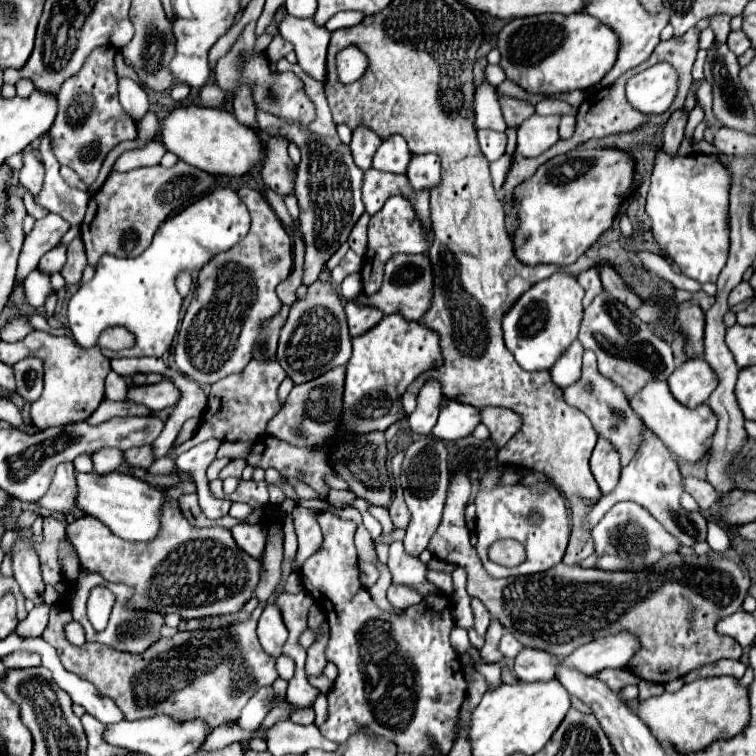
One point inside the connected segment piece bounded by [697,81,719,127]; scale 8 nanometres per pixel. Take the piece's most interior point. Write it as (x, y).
(704, 93)

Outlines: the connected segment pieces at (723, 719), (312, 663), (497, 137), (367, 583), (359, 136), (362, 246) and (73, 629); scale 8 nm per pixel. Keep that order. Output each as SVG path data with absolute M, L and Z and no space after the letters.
M735 677L695 679L675 693L665 691L659 697L639 703L637 711L657 741L669 741L683 755L701 751L713 741L735 737L751 721L749 689L739 685L739 679Z
M323 635L307 649L307 663L305 663L307 677L321 677L323 675L323 669L327 665L327 659L323 655L327 639L329 639L329 635Z
M479 129L477 139L479 139L479 147L481 147L483 155L489 161L497 161L505 153L505 145L507 145L505 133L497 133L491 129Z
M362 560L358 561L358 568L362 585L366 588L373 586L379 578L379 571L377 568L374 565L366 563Z
M357 127L353 131L353 139L351 139L349 147L353 153L355 165L359 165L361 171L369 171L373 167L373 157L377 153L379 145L381 145L381 139L373 131L367 131L363 127Z
M363 213L359 223L353 227L351 235L349 235L349 247L359 255L363 257L365 249L367 249L367 223L369 223L369 215Z
M71 621L67 627L65 627L65 637L73 643L73 645L83 645L85 643L85 635L83 635L83 627L75 621Z

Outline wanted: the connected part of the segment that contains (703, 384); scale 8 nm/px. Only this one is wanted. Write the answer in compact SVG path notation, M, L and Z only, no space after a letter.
M701 357L689 359L683 365L677 367L675 373L667 379L669 389L673 397L683 403L685 407L697 407L699 403L705 403L715 385L719 383L715 371L707 367L707 361Z

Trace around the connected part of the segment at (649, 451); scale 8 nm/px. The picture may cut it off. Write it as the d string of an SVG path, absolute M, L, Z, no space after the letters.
M643 427L641 445L639 445L635 457L631 459L631 463L627 467L623 467L617 487L611 491L611 495L601 497L597 507L593 507L593 511L589 513L589 529L617 501L635 501L637 505L645 507L675 539L679 539L679 543L691 547L695 541L705 541L705 537L707 537L707 519L701 513L681 509L681 505L679 505L681 493L683 493L683 475L679 473L677 461L673 459L671 451L665 447L665 443L659 441L659 437L649 427Z

